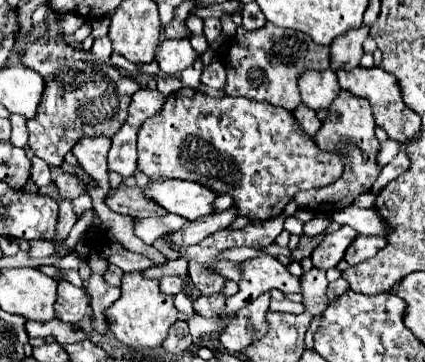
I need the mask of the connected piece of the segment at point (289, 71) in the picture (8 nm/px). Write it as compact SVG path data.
M270 22L254 32L246 32L238 26L224 62L228 72L226 92L228 96L262 100L292 112L302 104L302 98L298 94L298 78L306 70L326 70L328 64L328 48L318 46L312 38L306 38L306 34L302 32L278 28Z

